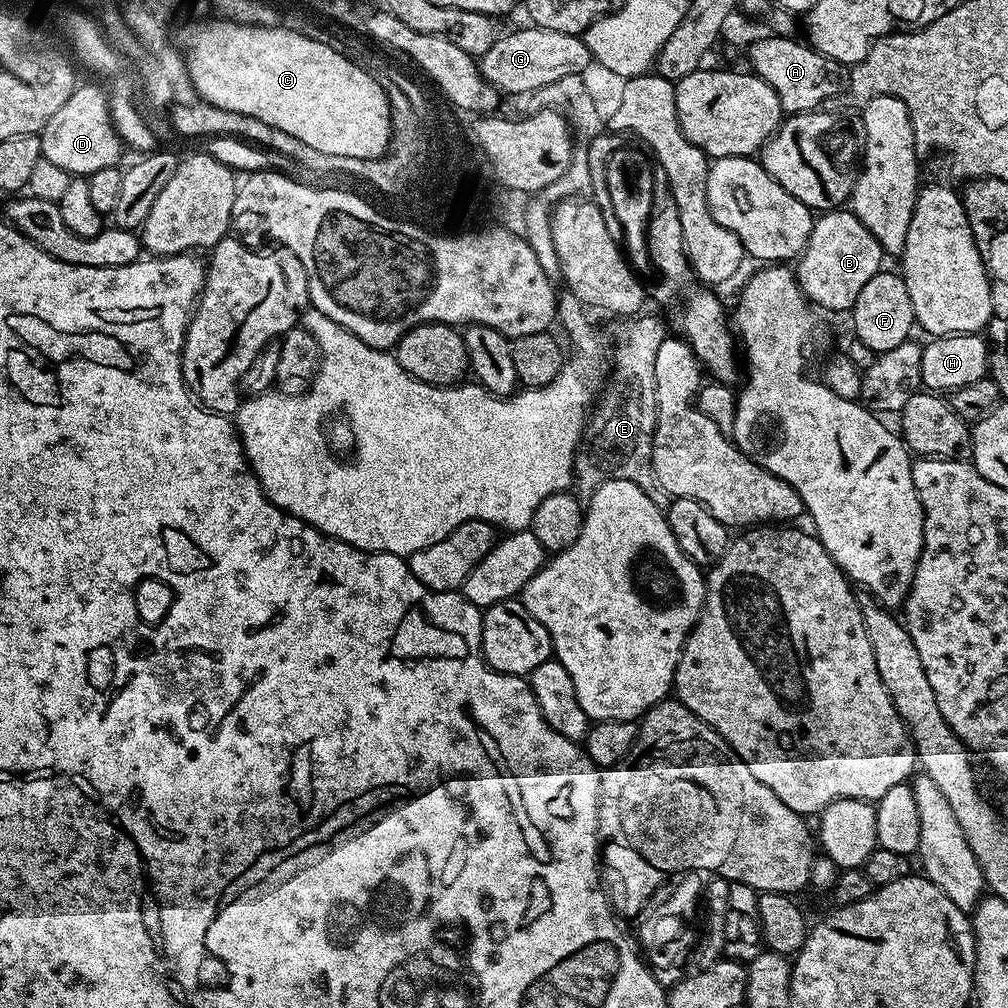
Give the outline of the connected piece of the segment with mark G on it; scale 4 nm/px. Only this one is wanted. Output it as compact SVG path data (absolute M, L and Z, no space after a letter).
M535 26L520 28L517 32L497 35L494 46L479 57L480 72L501 93L536 92L547 90L558 78L566 74L584 74L594 61L580 36L558 34L558 30L546 30Z

